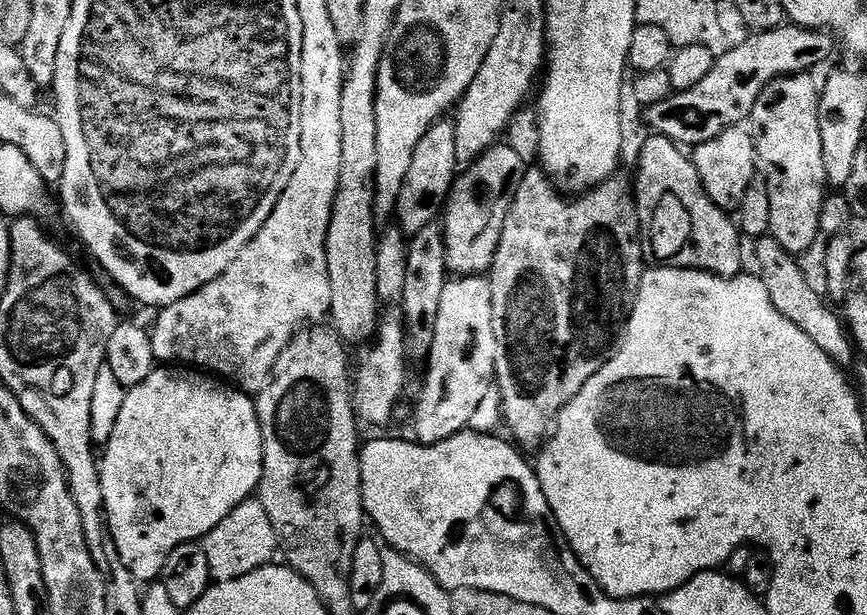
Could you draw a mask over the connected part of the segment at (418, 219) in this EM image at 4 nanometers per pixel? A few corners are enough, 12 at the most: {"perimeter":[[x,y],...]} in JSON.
{"perimeter":[[453,121],[412,152],[398,200],[400,228],[423,233],[456,183]]}

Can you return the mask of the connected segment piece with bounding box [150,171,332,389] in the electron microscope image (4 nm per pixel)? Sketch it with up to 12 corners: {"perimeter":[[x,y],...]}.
{"perimeter":[[293,171],[220,275],[159,309],[157,361],[240,388],[328,304],[332,192]]}

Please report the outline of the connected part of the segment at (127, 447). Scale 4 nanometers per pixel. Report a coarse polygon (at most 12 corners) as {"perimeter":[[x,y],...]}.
{"perimeter":[[157,370],[102,450],[106,524],[171,554],[253,495],[214,389]]}

